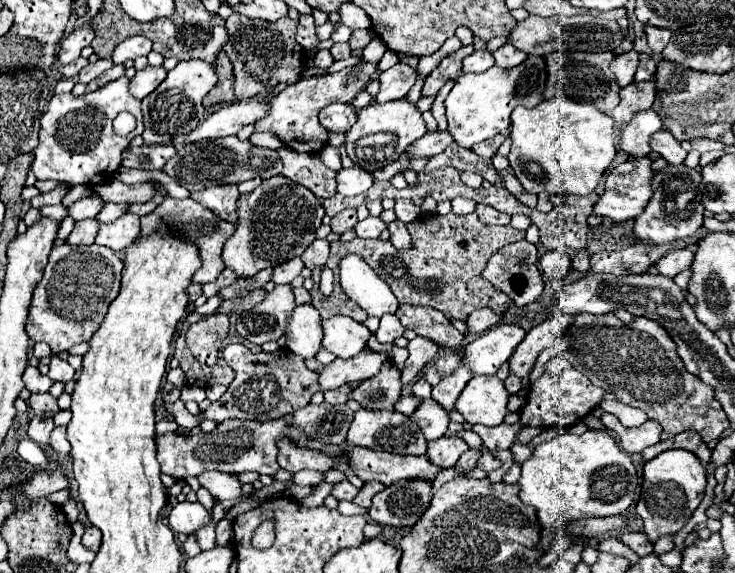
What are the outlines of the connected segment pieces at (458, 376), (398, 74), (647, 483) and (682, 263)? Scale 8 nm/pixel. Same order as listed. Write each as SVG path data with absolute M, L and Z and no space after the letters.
M460 366L452 376L444 378L440 384L436 384L432 388L432 398L444 408L444 410L454 410L454 404L456 404L456 398L460 396L460 392L464 390L464 386L470 382L472 374Z
M398 62L390 70L380 72L378 78L380 78L380 92L376 94L376 102L384 104L384 102L404 98L416 82L416 72L408 64Z
M666 450L644 464L642 494L636 504L638 516L644 520L646 536L656 542L660 536L672 536L690 520L704 498L706 470L700 460L688 450Z
M688 248L672 250L672 252L668 252L664 258L660 258L656 262L656 268L658 268L660 274L664 274L668 278L674 278L676 274L680 274L684 270L690 270L692 258L694 258L694 252L688 250Z

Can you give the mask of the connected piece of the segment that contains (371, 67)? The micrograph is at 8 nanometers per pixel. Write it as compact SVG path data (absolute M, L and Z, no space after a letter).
M360 62L352 68L342 68L334 74L322 74L322 76L302 76L296 84L286 86L278 96L274 96L268 106L268 116L260 118L260 122L254 124L254 132L272 132L276 134L284 146L300 152L300 154L316 154L320 152L328 142L328 130L324 130L318 122L318 114L324 106L336 104L336 102L352 102L358 92L366 88L370 78L376 72L376 64Z

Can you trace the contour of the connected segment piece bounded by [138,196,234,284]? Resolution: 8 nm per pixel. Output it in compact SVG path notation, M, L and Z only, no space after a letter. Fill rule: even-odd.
M164 198L162 204L158 204L150 214L140 218L140 236L150 236L150 234L176 234L180 238L184 238L186 242L196 244L200 260L202 260L202 268L196 270L196 274L192 276L192 282L196 284L206 284L212 282L214 278L218 278L218 274L224 270L224 264L220 260L222 254L222 246L224 242L234 234L234 226L220 220L216 214L212 214L208 208L200 206L198 202L194 202L192 198L186 200L174 200L174 198Z

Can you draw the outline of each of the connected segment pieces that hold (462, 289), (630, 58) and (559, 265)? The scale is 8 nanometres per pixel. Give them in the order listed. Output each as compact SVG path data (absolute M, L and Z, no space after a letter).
M420 214L414 222L408 224L408 232L412 236L414 248L410 250L396 250L390 242L384 240L352 240L352 242L332 242L330 258L326 262L328 268L334 270L334 274L340 274L340 258L346 258L348 254L360 254L374 272L388 282L394 296L400 304L422 304L432 306L446 314L450 320L466 320L470 312L478 308L490 306L492 310L506 310L512 300L496 290L486 278L482 278L482 270L486 268L486 262L494 252L504 248L510 242L522 240L524 230L506 226L488 226L482 224L476 214L468 216L430 216Z
M636 50L618 54L618 56L614 58L614 62L610 64L610 70L614 72L616 82L618 82L620 86L632 84L634 74L636 74L636 68L638 68L638 52L636 52Z
M546 252L540 258L540 268L546 280L562 280L570 270L570 256L566 252Z

